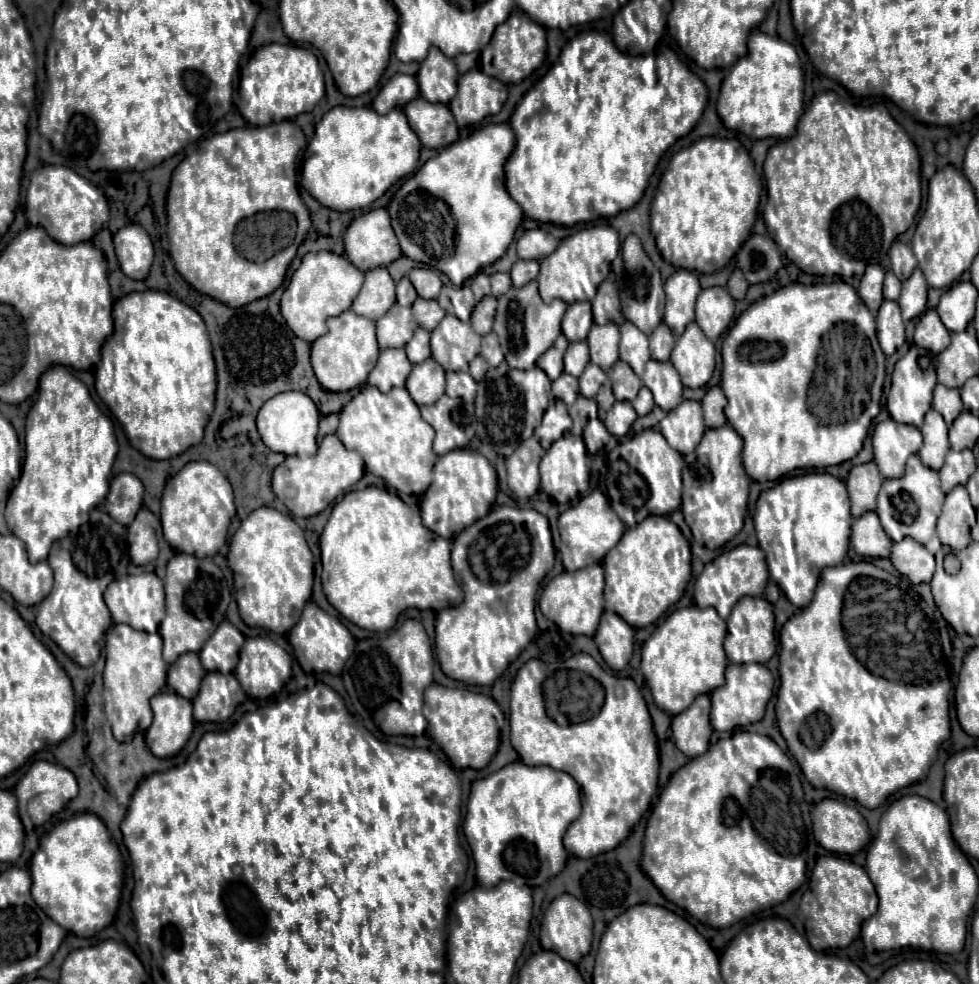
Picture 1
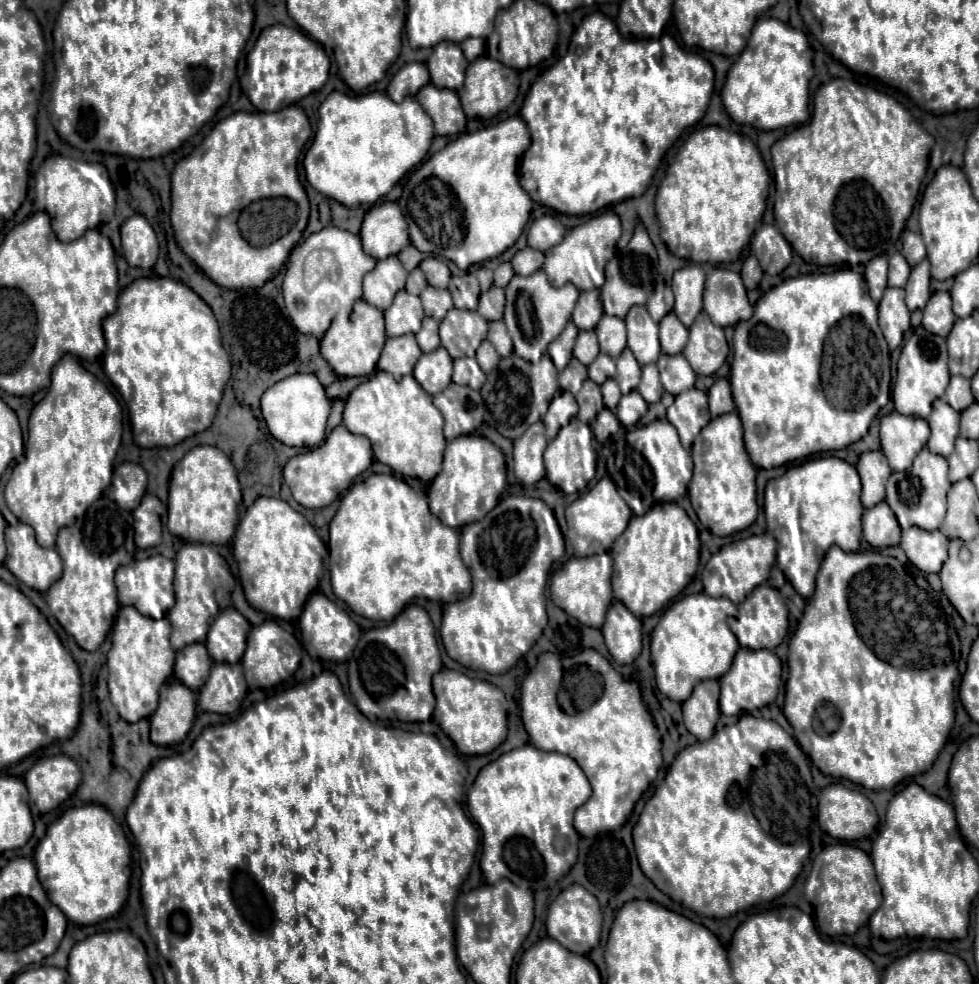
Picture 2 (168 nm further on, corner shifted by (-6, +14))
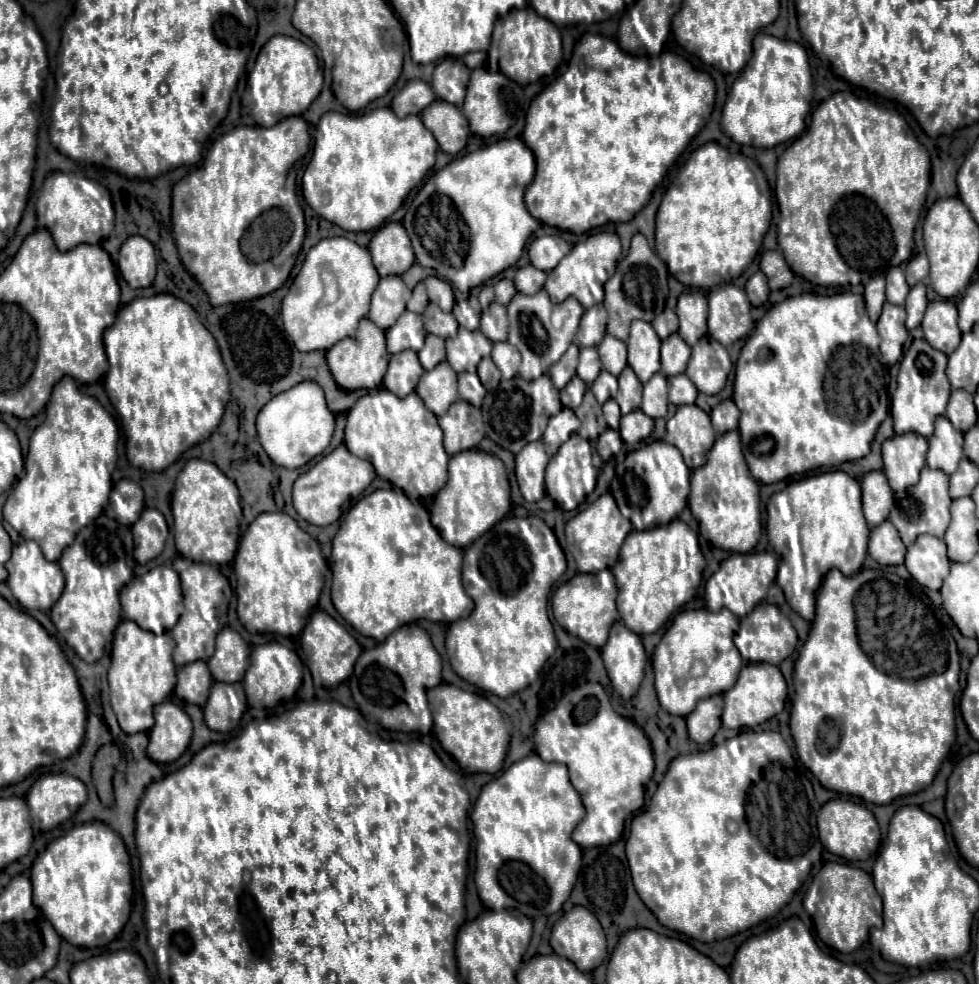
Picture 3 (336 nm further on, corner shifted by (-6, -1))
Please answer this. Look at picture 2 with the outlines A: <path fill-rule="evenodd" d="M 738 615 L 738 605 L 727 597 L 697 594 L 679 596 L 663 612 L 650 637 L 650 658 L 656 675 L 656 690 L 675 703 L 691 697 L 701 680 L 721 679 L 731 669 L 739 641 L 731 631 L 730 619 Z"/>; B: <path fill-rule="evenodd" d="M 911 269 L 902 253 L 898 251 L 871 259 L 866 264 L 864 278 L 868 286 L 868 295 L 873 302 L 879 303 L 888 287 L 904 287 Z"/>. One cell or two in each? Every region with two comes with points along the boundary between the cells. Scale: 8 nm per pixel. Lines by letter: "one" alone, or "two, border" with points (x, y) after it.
A: one
B: two, border (887, 256), (887, 271), (888, 286)

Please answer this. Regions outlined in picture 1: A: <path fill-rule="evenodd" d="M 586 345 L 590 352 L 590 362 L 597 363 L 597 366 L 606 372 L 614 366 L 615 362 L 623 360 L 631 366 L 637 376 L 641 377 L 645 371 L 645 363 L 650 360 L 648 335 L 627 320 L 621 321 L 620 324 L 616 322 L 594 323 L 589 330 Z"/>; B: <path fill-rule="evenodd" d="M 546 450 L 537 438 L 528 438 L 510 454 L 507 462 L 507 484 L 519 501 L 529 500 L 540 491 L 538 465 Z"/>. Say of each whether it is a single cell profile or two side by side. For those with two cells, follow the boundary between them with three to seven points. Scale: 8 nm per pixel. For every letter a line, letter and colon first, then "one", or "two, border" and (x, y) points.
A: two, border (619, 324), (617, 326), (619, 332), (617, 350), (620, 359)
B: one

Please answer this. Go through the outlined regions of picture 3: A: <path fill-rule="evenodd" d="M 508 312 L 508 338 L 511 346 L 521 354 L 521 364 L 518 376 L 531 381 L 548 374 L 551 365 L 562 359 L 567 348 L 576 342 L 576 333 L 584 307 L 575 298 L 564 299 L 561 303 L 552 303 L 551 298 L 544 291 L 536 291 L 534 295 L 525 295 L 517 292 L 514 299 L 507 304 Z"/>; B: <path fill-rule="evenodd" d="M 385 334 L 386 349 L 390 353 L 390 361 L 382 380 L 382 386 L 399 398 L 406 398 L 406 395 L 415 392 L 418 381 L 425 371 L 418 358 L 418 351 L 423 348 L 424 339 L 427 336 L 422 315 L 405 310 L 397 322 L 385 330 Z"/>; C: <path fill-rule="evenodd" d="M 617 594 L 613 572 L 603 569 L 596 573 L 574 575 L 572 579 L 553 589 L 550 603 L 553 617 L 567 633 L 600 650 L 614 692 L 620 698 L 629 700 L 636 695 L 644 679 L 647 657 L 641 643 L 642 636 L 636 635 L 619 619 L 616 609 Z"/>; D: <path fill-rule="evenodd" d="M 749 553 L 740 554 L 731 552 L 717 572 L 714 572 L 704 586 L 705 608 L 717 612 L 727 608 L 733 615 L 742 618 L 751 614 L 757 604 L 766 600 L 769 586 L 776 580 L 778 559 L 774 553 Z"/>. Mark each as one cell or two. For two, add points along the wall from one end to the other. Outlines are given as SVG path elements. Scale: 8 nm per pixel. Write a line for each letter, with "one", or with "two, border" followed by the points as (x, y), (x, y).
A: one
B: two, border (417, 352), (412, 349), (406, 349), (390, 354)
C: two, border (618, 619), (609, 628), (607, 638), (600, 650)
D: one

